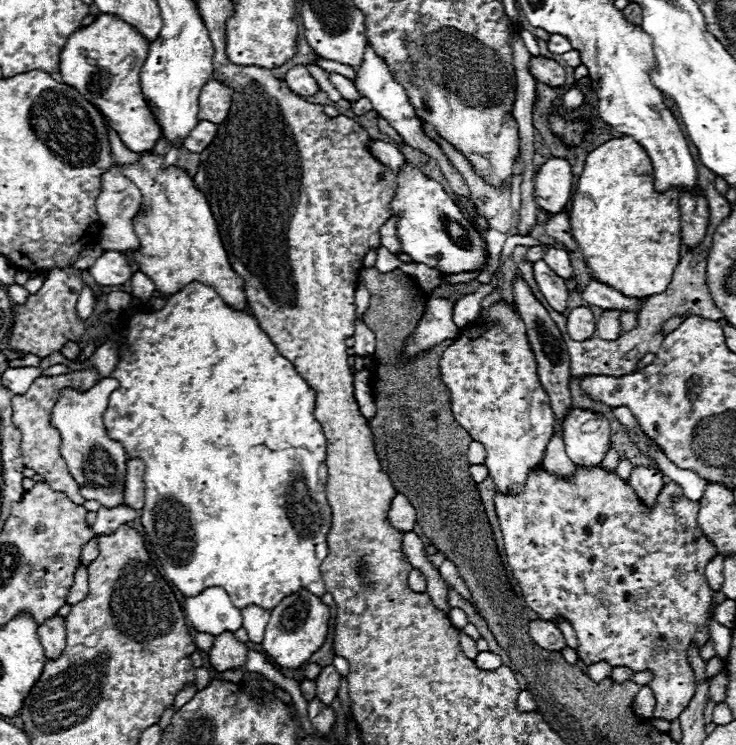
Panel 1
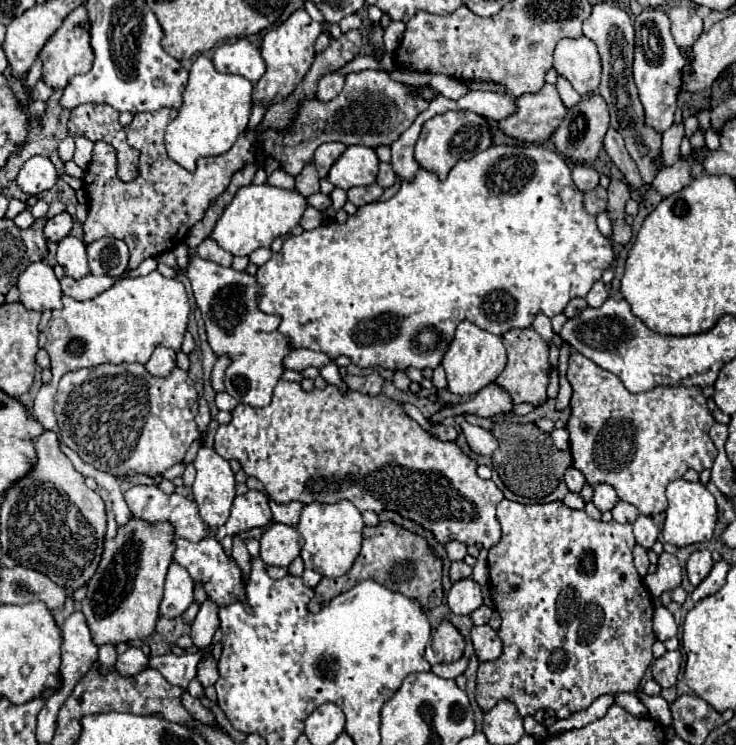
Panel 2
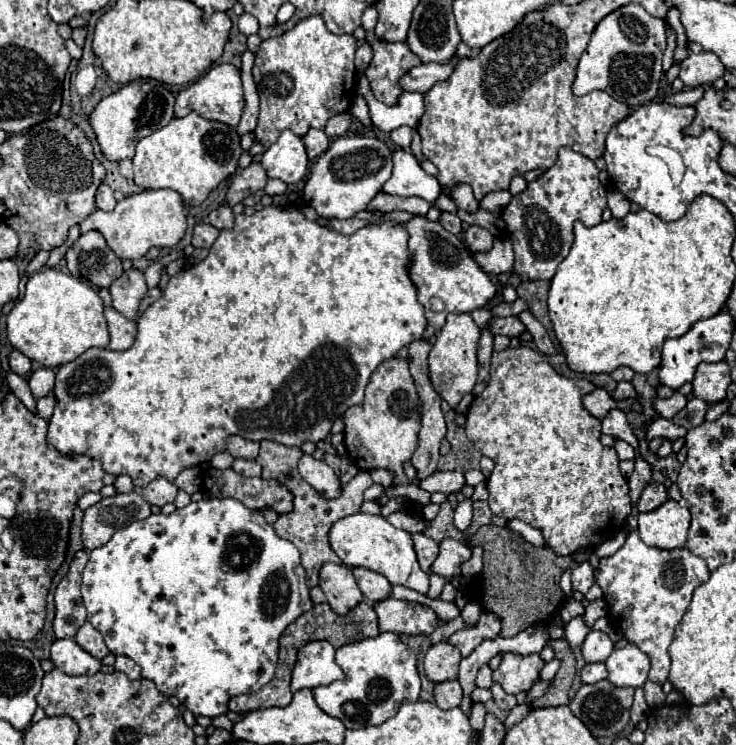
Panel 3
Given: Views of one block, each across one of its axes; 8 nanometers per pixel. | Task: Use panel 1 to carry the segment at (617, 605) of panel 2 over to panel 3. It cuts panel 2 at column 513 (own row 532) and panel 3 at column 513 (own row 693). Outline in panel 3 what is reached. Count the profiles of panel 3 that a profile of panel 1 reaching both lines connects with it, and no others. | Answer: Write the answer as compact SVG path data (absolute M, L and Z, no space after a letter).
M508 652L502 656L502 664L494 670L492 678L508 694L528 692L540 680L540 670L544 664L546 662L542 660L540 654L522 656Z

